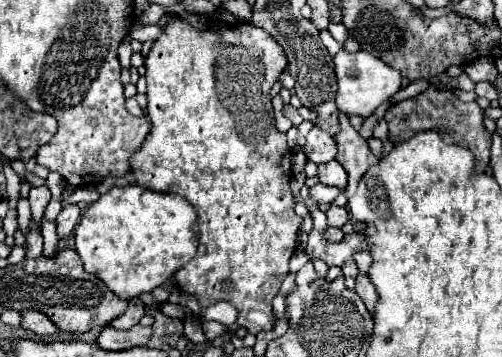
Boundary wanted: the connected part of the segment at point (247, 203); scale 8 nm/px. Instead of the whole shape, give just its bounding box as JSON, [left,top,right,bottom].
[131,17,301,335]

